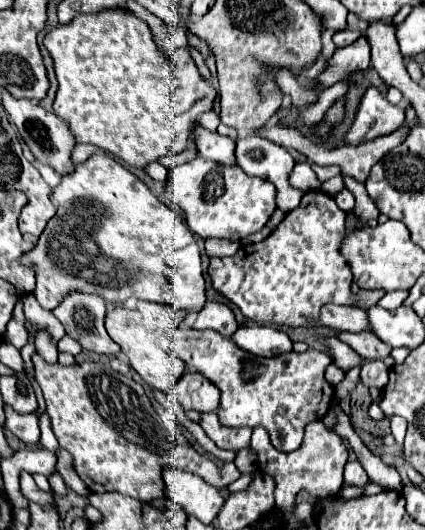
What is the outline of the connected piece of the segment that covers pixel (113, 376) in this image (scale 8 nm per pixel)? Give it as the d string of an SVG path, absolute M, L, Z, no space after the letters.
M33 354L33 364L35 380L43 390L55 438L61 448L69 450L77 474L91 492L115 490L143 502L167 498L163 480L165 466L197 474L211 486L219 488L227 486L229 478L233 482L241 476L241 472L235 476L233 464L225 464L219 470L213 460L197 454L179 428L167 430L143 386L133 378L115 372L111 366L101 362L83 362L73 366L47 364L37 354Z

